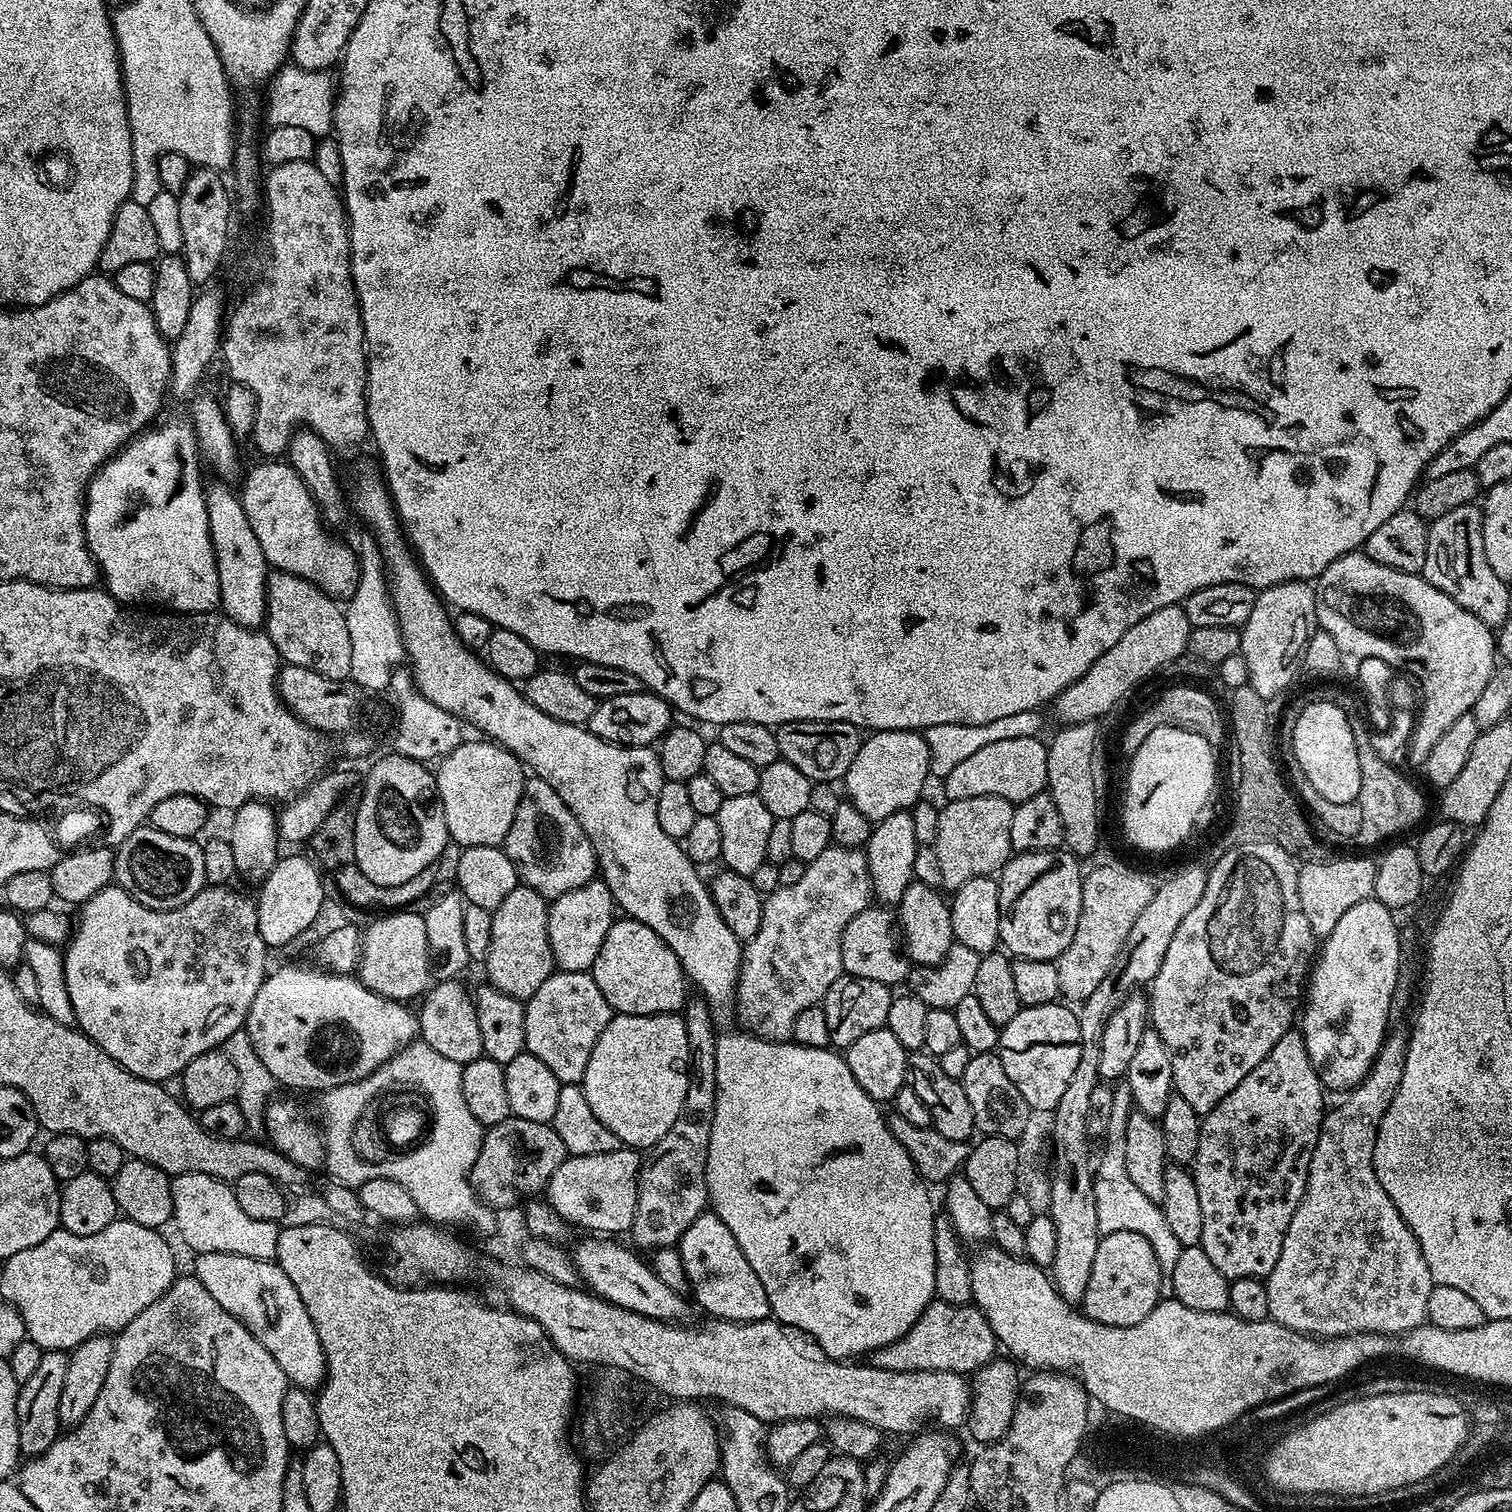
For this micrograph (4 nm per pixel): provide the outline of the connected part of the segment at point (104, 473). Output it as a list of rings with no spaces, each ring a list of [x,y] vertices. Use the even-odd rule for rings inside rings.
[[[172,420],[169,424],[157,423],[149,427],[138,436],[133,436],[112,459],[103,464],[88,481],[88,490],[84,498],[84,537],[88,543],[88,551],[92,559],[96,561],[99,575],[102,577],[103,587],[115,600],[124,606],[144,606],[149,600],[149,605],[163,606],[176,614],[187,614],[190,612],[211,612],[219,605],[220,587],[218,586],[218,570],[216,559],[212,549],[212,539],[208,529],[208,507],[204,501],[206,491],[205,481],[200,481],[201,459],[198,457],[196,447],[196,434],[189,423],[180,420]]]

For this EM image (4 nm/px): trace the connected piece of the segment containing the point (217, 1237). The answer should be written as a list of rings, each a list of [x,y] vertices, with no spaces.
[[[184,1172],[171,1177],[171,1204],[173,1223],[183,1242],[197,1255],[202,1253],[234,1253],[236,1256],[272,1260],[276,1257],[279,1225],[275,1222],[254,1220],[247,1216],[238,1202],[234,1188],[227,1182],[201,1172]]]

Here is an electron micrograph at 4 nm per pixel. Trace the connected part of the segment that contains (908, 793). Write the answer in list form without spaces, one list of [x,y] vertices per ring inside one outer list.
[[[895,728],[889,732],[873,731],[872,736],[861,743],[850,770],[846,770],[842,781],[847,799],[866,814],[866,818],[879,822],[890,818],[890,814],[909,811],[921,799],[924,783],[930,780],[930,750],[923,735],[916,730]]]

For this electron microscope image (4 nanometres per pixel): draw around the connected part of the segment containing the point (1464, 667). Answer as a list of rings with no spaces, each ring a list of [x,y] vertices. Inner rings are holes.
[[[1360,550],[1330,562],[1330,566],[1326,566],[1326,570],[1318,577],[1316,624],[1330,634],[1330,638],[1334,638],[1341,661],[1348,663],[1349,660],[1352,666],[1356,666],[1362,660],[1371,660],[1389,668],[1412,668],[1412,672],[1424,680],[1424,693],[1418,700],[1418,711],[1423,714],[1424,720],[1420,720],[1420,732],[1416,732],[1414,737],[1416,749],[1406,754],[1409,762],[1416,766],[1424,765],[1438,738],[1442,738],[1442,734],[1446,734],[1446,730],[1450,730],[1458,718],[1471,713],[1486,682],[1490,682],[1490,674],[1498,666],[1493,629],[1474,618],[1474,614],[1468,610],[1462,610],[1454,598],[1430,586],[1423,575],[1382,566]]]

